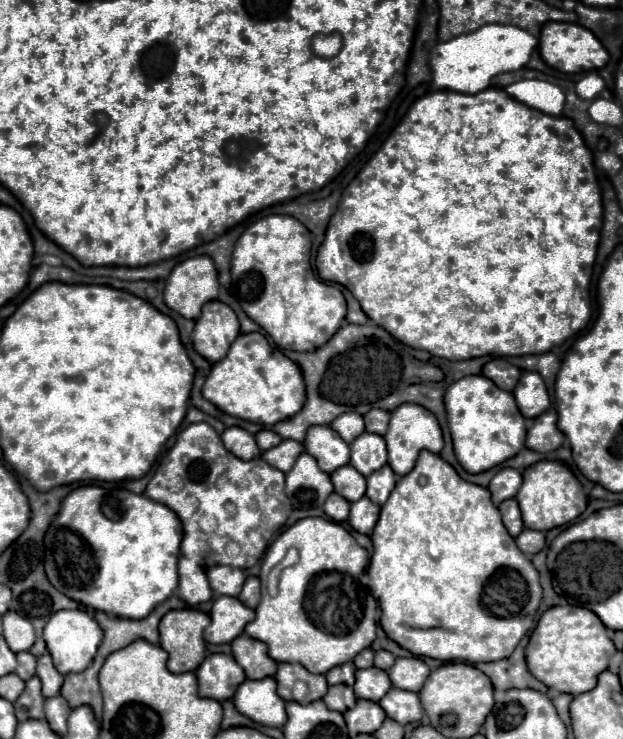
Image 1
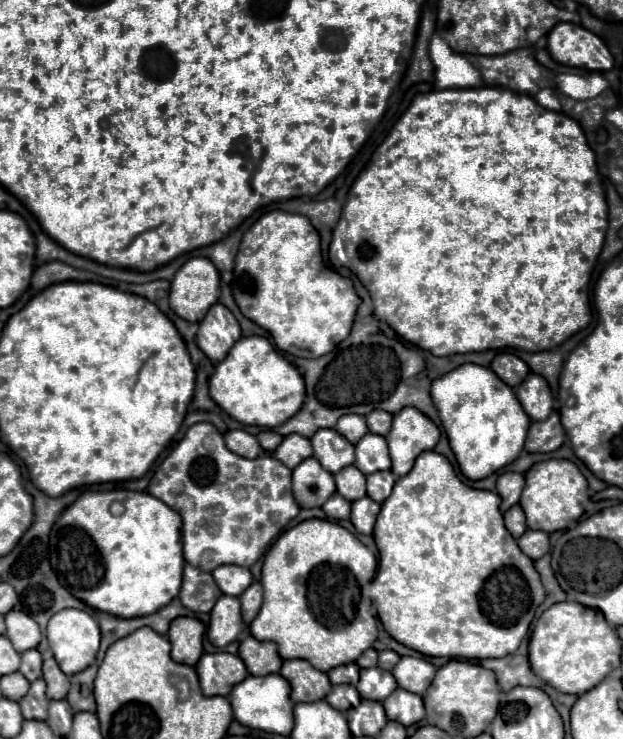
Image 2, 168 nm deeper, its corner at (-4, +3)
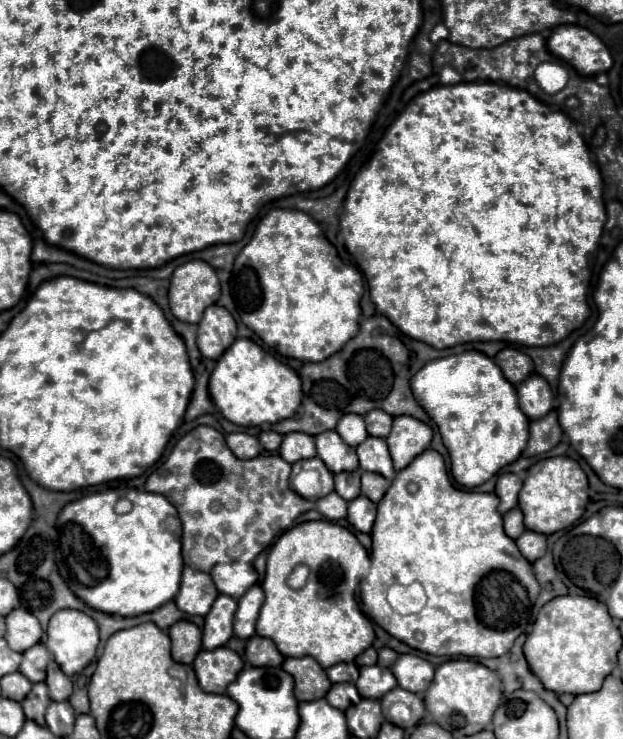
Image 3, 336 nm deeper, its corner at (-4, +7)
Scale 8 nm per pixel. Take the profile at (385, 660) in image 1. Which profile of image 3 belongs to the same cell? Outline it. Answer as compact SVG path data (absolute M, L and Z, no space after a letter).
M384 647L384 649L378 651L378 665L382 665L382 667L392 667L394 661L396 661L396 657L398 657L398 653L396 653L394 649Z

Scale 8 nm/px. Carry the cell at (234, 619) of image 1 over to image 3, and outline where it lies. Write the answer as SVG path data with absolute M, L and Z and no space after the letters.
M218 595L218 599L212 603L210 613L206 615L202 637L204 649L222 647L232 637L234 613L236 613L236 599L228 595Z

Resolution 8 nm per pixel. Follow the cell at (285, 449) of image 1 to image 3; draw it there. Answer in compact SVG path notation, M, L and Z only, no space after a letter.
M288 433L284 435L284 441L280 445L280 455L288 463L296 463L300 459L308 459L316 455L314 437L308 437L308 433Z

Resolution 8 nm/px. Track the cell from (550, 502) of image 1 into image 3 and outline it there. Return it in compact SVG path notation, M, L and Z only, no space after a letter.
M570 457L542 459L528 469L524 487L518 497L518 507L524 513L526 529L552 535L566 527L572 527L586 509L588 503L588 479L580 465Z

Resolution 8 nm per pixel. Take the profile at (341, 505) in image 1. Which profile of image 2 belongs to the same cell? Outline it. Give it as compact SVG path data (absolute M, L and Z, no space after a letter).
M334 493L324 505L322 505L324 513L328 515L328 519L348 519L350 517L350 503L340 497L338 493Z

